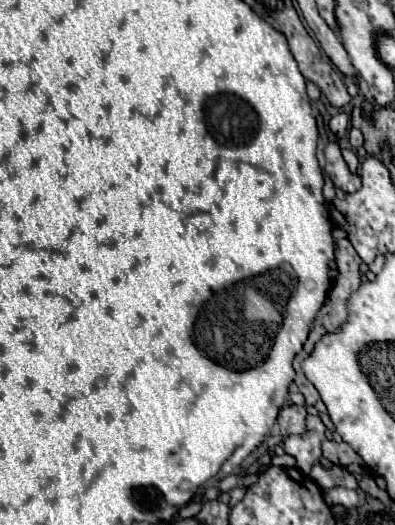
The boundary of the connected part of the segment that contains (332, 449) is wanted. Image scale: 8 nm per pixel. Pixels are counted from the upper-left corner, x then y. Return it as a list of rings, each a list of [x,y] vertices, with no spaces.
[[[322,440],[322,456],[338,466],[350,466],[350,464],[362,462],[358,452],[354,452],[354,448],[350,448],[350,444],[334,442],[334,440]]]

